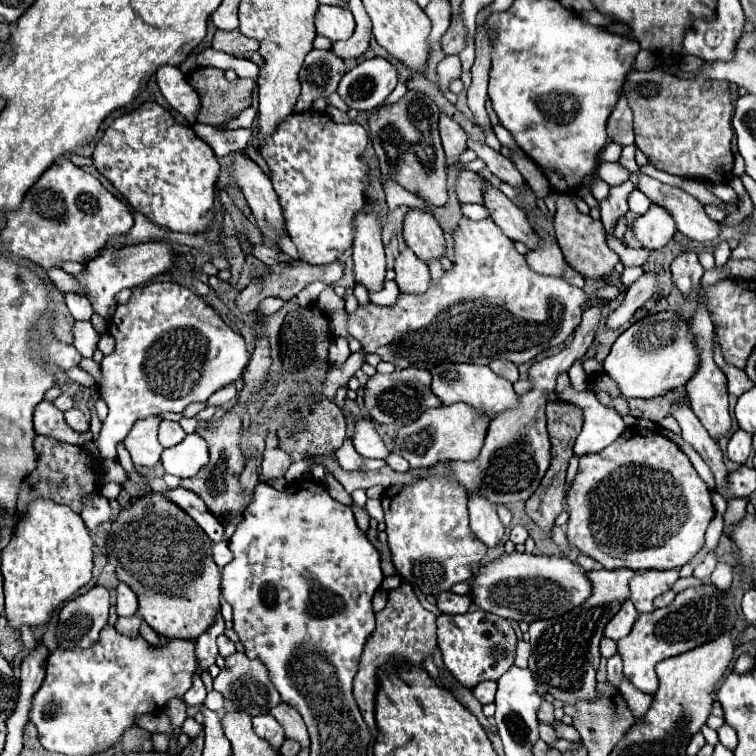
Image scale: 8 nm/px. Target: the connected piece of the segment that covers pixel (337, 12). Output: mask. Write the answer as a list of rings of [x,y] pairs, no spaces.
[[[321,5],[315,15],[315,27],[317,27],[319,35],[323,35],[331,41],[345,41],[355,31],[355,19],[349,9]]]

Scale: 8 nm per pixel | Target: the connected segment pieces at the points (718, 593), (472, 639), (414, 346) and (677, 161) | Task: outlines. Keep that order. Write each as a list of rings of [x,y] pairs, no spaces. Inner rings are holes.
[[[713,583],[689,587],[681,591],[671,605],[655,609],[651,613],[641,613],[631,633],[617,641],[617,653],[621,655],[625,665],[623,673],[639,691],[655,695],[659,687],[655,665],[659,661],[701,647],[717,639],[719,635],[733,631],[735,621],[737,621],[737,609],[733,605],[733,597],[727,591],[715,587]]]
[[[481,609],[467,611],[463,615],[439,615],[437,617],[437,645],[443,655],[445,667],[465,687],[473,689],[477,683],[493,679],[497,681],[509,671],[515,657],[515,631],[507,619],[489,615]],[[495,649],[503,649],[503,655],[495,655]]]
[[[461,217],[457,229],[453,231],[453,239],[455,239],[455,255],[453,255],[453,267],[449,271],[443,273],[441,279],[433,279],[429,289],[421,295],[409,295],[409,293],[399,293],[399,299],[395,305],[391,307],[381,307],[381,305],[361,305],[357,307],[353,313],[347,313],[347,331],[351,337],[355,337],[361,345],[365,353],[375,353],[379,355],[383,361],[389,361],[395,365],[395,369],[407,369],[407,367],[417,367],[417,369],[433,369],[439,363],[477,363],[477,365],[489,365],[493,359],[507,359],[515,365],[521,365],[529,359],[533,359],[535,355],[539,355],[541,351],[547,351],[553,345],[561,345],[565,343],[571,333],[575,331],[575,327],[581,323],[579,315],[575,315],[575,287],[569,285],[563,277],[547,277],[541,273],[535,273],[529,265],[525,255],[521,255],[513,241],[509,237],[505,237],[501,233],[501,229],[487,217],[481,221],[473,221],[467,217]]]
[[[661,69],[651,71],[631,71],[623,85],[629,97],[635,123],[635,145],[645,153],[649,163],[671,175],[685,179],[699,179],[703,183],[729,183],[733,179],[733,153],[731,153],[731,115],[733,103],[729,97],[729,83],[713,81],[705,77],[679,79],[677,75],[665,73]]]

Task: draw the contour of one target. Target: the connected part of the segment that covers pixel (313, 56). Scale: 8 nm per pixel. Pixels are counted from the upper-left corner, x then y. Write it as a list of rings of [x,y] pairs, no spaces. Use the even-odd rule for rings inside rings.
[[[313,49],[299,71],[301,81],[301,97],[295,111],[301,111],[301,105],[311,107],[311,103],[319,97],[329,97],[337,91],[341,77],[345,75],[345,65],[331,51]]]

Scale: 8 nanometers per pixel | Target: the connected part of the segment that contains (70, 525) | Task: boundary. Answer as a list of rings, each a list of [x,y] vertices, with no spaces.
[[[35,499],[29,503],[27,511],[19,515],[15,531],[11,535],[9,545],[3,549],[1,573],[5,577],[5,617],[13,629],[21,629],[23,625],[35,627],[49,621],[51,611],[57,609],[63,601],[67,601],[77,589],[91,581],[93,569],[93,541],[89,537],[89,529],[85,527],[79,513],[71,507],[55,503],[51,499]]]

